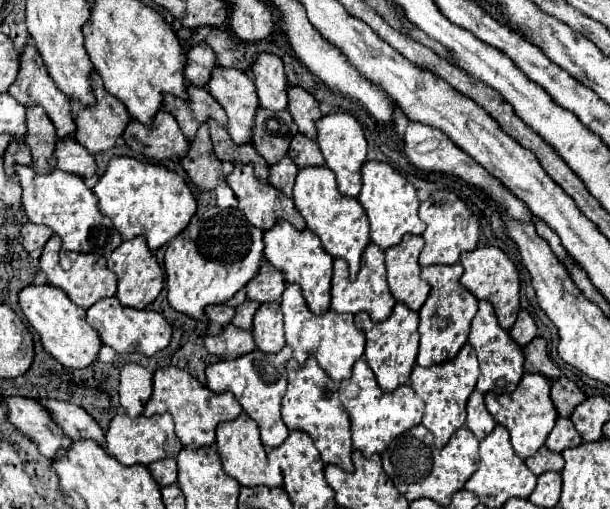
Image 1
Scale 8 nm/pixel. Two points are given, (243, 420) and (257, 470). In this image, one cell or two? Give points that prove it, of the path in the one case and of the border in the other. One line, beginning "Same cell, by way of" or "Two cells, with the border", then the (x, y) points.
Same cell, by way of (234, 449)

